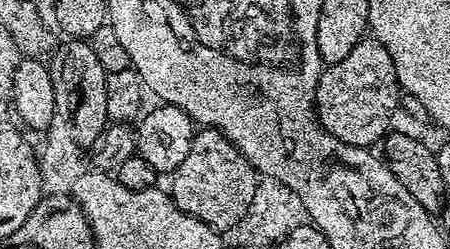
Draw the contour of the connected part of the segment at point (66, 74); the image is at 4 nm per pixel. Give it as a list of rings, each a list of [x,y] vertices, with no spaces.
[[[69,39],[62,46],[55,51],[54,59],[48,66],[55,92],[55,115],[71,133],[74,142],[83,148],[90,148],[110,120],[106,112],[107,74],[89,41]]]

